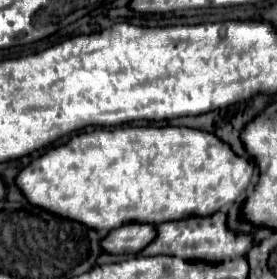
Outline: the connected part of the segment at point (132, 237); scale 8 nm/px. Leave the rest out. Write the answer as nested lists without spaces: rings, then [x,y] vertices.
[[[128,224],[108,232],[104,250],[112,254],[138,254],[156,238],[154,224]]]

